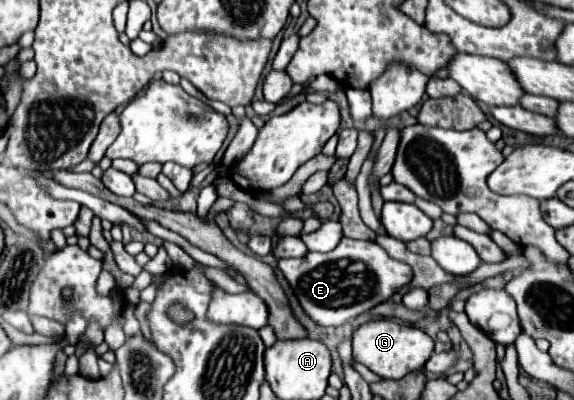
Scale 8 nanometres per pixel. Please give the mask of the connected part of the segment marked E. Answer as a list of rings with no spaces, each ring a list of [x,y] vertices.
[[[342,237],[330,253],[308,253],[302,259],[280,259],[278,269],[294,289],[304,313],[320,327],[336,327],[348,319],[388,301],[400,287],[412,281],[412,267],[392,259],[376,241]]]

